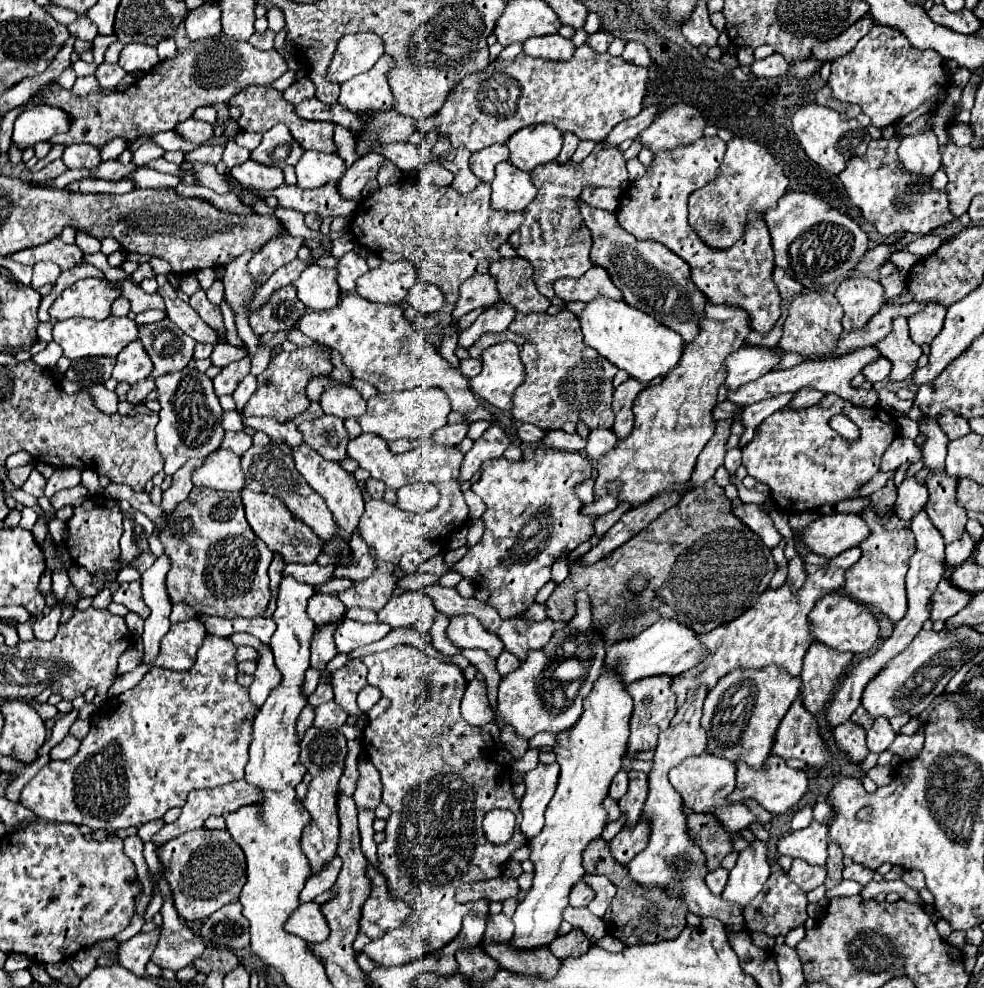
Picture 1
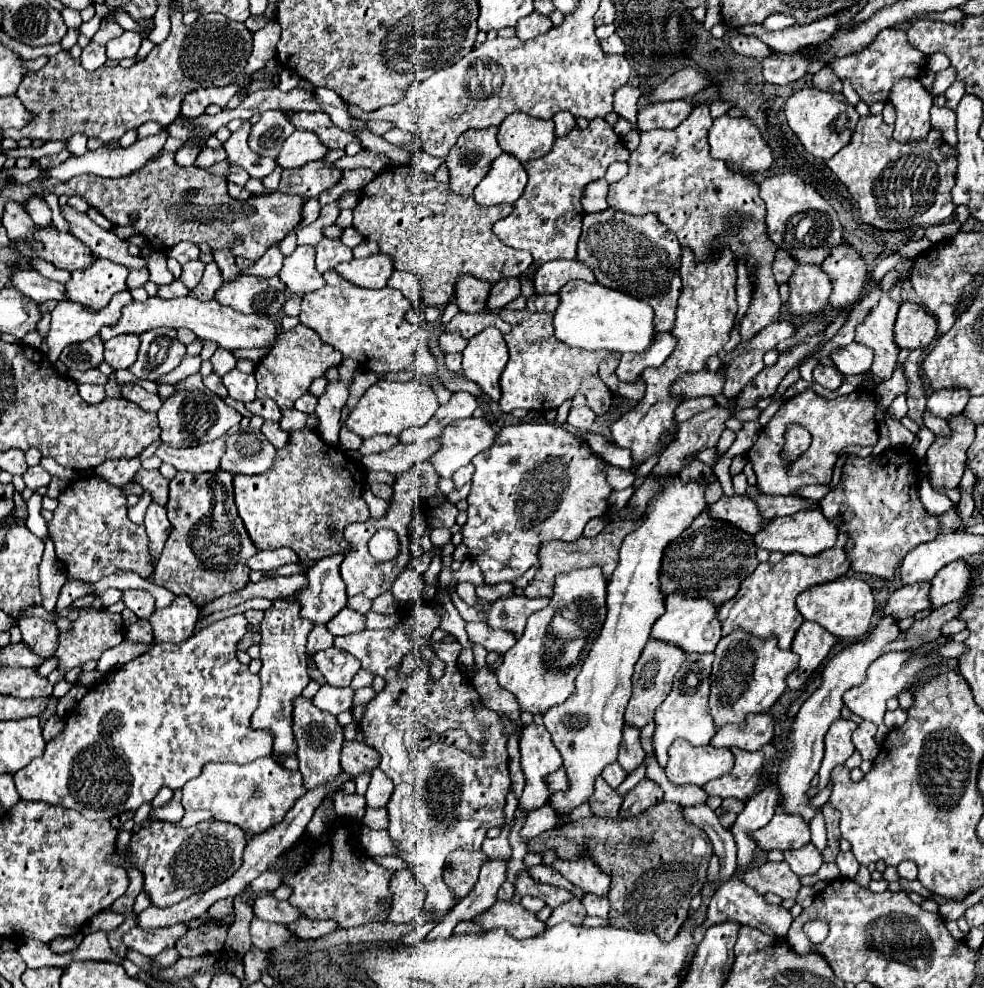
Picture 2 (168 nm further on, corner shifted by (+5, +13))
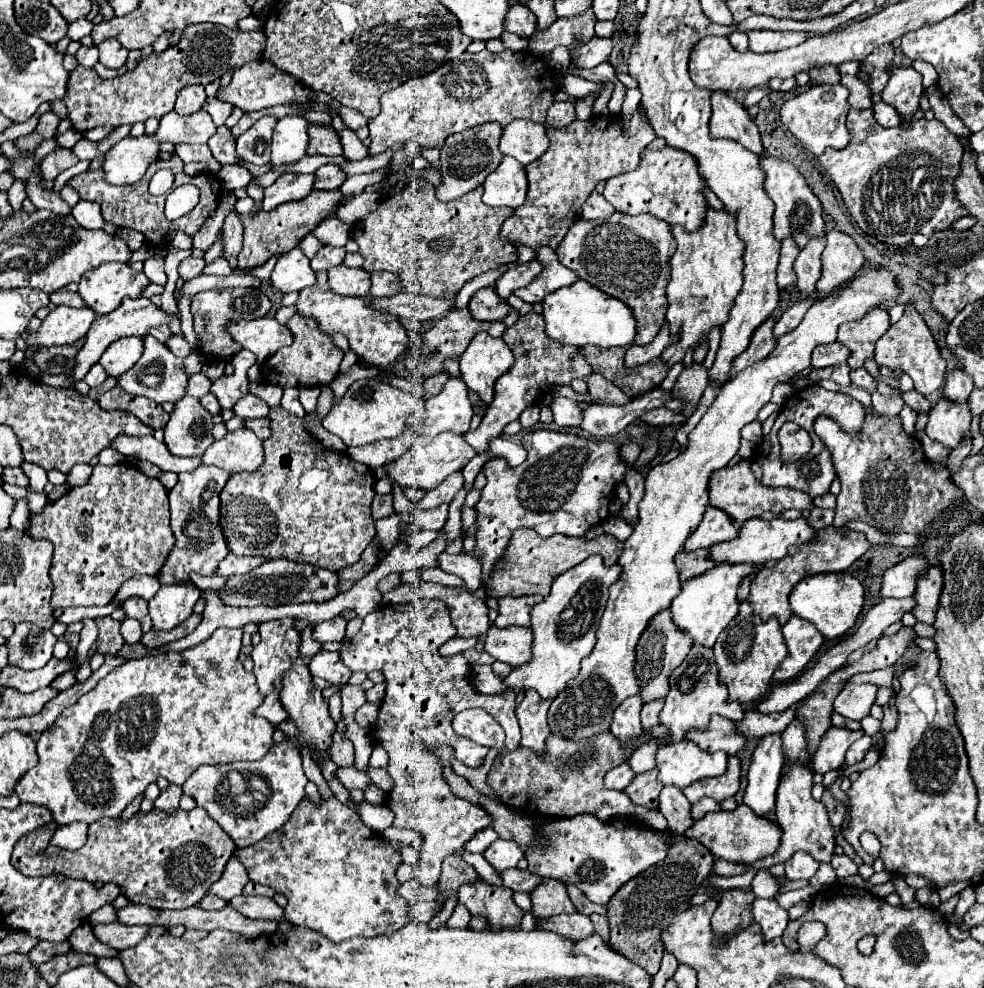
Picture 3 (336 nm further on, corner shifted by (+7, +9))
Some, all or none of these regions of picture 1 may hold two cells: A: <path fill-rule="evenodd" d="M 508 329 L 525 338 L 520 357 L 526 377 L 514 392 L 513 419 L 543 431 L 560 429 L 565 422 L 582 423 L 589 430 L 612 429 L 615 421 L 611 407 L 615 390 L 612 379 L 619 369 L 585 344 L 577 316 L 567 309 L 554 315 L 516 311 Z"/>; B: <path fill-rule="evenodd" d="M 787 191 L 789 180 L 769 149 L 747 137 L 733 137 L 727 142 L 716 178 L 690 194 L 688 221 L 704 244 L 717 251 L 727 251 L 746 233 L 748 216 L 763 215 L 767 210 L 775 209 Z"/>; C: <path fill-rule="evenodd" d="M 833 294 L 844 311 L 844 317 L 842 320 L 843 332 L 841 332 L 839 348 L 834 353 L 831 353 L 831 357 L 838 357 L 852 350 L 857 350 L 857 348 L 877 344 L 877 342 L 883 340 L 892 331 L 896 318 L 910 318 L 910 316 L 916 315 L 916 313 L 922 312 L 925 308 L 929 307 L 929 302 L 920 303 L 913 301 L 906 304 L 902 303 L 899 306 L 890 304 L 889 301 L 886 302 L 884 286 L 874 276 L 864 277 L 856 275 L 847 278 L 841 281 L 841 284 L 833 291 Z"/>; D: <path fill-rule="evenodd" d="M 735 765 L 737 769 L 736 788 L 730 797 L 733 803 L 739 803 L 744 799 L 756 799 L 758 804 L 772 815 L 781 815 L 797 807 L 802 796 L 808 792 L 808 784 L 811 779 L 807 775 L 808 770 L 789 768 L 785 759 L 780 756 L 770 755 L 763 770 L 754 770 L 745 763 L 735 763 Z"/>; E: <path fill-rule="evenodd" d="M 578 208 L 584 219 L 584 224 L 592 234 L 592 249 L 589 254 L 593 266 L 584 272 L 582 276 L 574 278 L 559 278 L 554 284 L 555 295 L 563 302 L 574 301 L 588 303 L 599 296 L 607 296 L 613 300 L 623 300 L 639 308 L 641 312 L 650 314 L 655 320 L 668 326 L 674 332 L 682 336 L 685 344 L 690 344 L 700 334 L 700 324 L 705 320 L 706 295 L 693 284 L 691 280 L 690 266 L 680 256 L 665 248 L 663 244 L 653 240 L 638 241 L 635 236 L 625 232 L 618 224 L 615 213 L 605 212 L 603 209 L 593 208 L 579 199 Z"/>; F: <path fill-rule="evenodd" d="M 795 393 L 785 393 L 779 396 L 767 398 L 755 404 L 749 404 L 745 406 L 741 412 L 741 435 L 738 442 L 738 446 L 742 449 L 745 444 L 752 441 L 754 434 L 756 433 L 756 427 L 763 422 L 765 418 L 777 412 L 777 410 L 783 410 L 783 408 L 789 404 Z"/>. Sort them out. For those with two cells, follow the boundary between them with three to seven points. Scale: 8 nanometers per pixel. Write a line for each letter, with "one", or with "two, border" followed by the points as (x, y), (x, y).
A: one
B: one
C: two, border (885, 301), (880, 310), (865, 326), (858, 330), (843, 330)
D: one
E: two, border (593, 265), (600, 265), (610, 275), (613, 283), (621, 291), (623, 298)
F: one

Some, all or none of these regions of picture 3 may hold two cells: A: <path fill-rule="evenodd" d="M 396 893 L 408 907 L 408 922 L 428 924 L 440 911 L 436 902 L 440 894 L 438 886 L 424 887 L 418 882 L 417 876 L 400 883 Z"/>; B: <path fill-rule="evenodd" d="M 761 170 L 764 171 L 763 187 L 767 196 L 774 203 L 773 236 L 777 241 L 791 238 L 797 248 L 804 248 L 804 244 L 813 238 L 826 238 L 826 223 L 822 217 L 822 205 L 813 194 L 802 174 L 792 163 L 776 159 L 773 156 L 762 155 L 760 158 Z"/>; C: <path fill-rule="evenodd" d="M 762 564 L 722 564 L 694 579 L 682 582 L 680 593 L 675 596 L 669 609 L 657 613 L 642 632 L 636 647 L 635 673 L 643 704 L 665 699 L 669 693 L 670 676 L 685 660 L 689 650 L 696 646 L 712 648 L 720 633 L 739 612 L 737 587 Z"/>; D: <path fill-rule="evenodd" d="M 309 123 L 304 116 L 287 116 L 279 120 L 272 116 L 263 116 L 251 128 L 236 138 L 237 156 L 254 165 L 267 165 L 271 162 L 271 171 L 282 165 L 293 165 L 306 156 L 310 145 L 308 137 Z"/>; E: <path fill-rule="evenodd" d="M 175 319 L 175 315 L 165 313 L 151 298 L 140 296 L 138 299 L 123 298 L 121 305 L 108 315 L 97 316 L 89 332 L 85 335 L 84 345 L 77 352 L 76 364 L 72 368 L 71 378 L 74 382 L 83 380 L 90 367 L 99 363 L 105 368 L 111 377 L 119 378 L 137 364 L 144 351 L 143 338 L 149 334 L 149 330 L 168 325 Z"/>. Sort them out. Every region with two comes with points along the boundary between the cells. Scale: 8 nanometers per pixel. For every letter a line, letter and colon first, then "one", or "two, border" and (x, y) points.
A: one
B: one
C: two, border (669, 608), (672, 622), (686, 633), (694, 643)
D: two, border (277, 120), (269, 143), (270, 161)
E: two, border (142, 338), (140, 336), (125, 336), (115, 340), (100, 355), (98, 362)

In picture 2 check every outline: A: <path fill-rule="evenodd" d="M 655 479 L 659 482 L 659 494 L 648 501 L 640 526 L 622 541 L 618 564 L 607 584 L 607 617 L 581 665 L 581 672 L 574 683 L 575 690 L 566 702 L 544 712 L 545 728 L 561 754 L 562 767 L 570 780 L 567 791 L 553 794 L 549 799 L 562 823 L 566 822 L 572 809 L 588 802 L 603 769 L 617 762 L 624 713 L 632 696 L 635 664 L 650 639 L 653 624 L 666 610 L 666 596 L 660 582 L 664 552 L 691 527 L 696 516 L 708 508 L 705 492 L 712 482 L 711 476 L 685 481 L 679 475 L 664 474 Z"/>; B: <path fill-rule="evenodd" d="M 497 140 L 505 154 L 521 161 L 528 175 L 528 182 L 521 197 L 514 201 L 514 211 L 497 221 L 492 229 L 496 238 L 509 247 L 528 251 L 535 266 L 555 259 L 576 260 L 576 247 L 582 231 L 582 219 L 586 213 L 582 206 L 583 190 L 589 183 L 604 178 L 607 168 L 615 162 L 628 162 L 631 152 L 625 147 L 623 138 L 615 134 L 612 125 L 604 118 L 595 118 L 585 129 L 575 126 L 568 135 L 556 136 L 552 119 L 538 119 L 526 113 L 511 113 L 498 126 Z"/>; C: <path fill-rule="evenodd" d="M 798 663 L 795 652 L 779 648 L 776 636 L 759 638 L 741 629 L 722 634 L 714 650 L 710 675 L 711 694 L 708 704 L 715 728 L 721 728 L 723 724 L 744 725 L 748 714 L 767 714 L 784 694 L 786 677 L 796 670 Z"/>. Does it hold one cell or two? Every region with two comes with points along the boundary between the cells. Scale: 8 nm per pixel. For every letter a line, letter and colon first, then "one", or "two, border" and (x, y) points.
A: one
B: two, border (556, 136), (548, 152), (538, 158), (527, 160), (522, 164)
C: one

